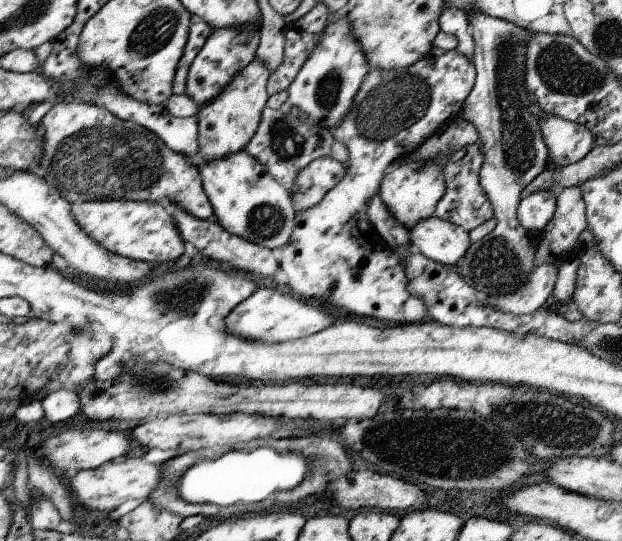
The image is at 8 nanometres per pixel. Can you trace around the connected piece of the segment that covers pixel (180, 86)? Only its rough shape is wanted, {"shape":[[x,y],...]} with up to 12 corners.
{"shape":[[191,16],[189,38],[173,78],[173,96],[181,96],[187,72],[213,28]]}

